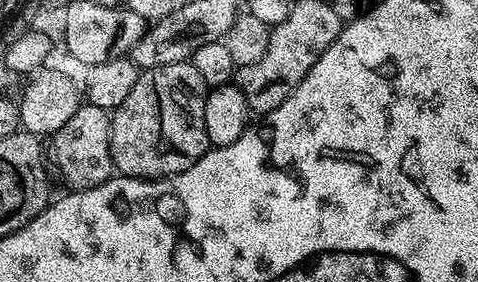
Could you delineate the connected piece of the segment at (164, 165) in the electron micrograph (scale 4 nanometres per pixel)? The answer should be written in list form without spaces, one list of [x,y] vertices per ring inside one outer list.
[[[186,60],[140,71],[137,86],[111,116],[115,172],[135,180],[163,180],[189,170],[212,147],[205,134],[206,82]]]

